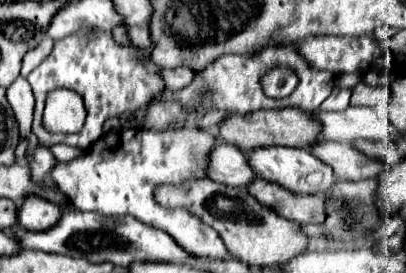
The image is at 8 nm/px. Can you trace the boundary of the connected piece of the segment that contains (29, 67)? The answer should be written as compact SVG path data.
M42 38L40 42L38 42L38 46L36 48L32 48L30 52L26 52L24 54L24 58L22 58L22 72L20 72L20 76L22 78L26 78L48 54L50 54L50 50L52 50L52 44L54 44L54 40L50 40L50 38Z

